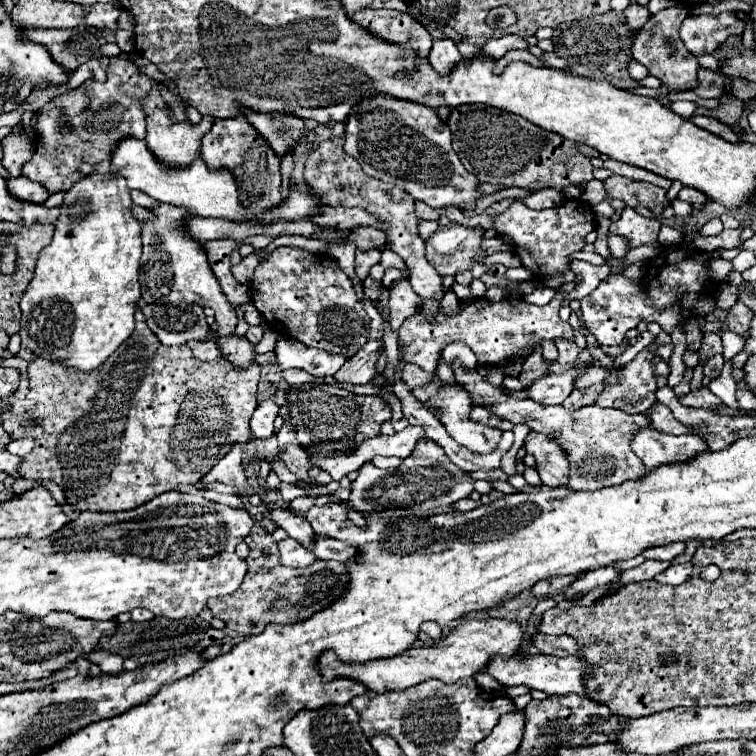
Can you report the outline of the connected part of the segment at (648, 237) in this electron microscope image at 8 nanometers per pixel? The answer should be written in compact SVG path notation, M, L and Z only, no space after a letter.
M626 206L622 210L620 218L610 224L610 234L620 234L620 236L628 238L630 248L634 248L640 244L656 242L658 240L658 226L662 226L660 220L642 218L640 214L636 214L632 208Z

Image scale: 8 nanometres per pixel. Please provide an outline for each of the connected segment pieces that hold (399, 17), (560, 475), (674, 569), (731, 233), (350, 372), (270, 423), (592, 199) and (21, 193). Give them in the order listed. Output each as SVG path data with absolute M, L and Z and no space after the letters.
M358 10L352 14L352 20L356 20L362 28L370 32L376 32L376 36L388 42L410 46L420 56L428 56L428 50L432 48L430 32L420 22L410 18L406 12Z
M530 432L524 440L524 446L530 454L534 454L534 458L538 462L538 472L544 478L548 476L546 486L556 488L556 486L568 484L568 480L570 480L570 460L568 460L568 454L560 448L560 444L554 438L550 438L546 434Z
M692 562L676 564L676 566L670 566L664 572L660 572L654 580L660 582L660 584L680 584L680 582L684 582L692 574L692 568L694 568Z
M740 224L740 228L738 230L724 230L724 234L720 234L720 244L724 246L724 248L734 248L734 246L738 246L740 244L740 232L742 232L742 228L744 228L744 224Z
M368 340L358 354L354 354L346 364L336 372L336 380L350 384L368 384L376 378L376 362L382 354L382 340Z
M272 400L262 402L262 404L256 408L256 412L254 412L252 420L250 420L250 430L252 430L252 434L258 436L258 438L262 438L262 440L272 438L272 434L274 434L274 418L278 416L278 410L280 410L280 408L278 408Z
M592 180L592 182L588 182L586 184L586 188L582 190L582 194L580 194L580 200L584 200L584 202L588 202L588 204L598 204L598 202L602 202L604 200L604 196L606 196L606 190L604 190L604 184L600 182L600 180Z
M24 176L18 178L10 178L8 180L8 190L12 190L12 194L16 194L18 198L30 200L30 202L46 202L46 198L50 196L48 190Z

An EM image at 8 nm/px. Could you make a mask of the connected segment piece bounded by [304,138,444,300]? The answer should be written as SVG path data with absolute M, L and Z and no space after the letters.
M330 138L328 142L322 142L314 152L310 152L304 166L304 178L308 186L314 188L320 194L322 202L328 206L360 206L368 210L370 214L384 218L384 222L390 224L390 230L386 232L388 246L406 262L414 292L422 298L440 300L444 296L444 286L436 270L424 258L424 240L418 236L418 218L414 214L414 198L408 192L400 190L398 186L366 176L362 166L356 162L356 158L348 156L342 146L344 146L342 138Z

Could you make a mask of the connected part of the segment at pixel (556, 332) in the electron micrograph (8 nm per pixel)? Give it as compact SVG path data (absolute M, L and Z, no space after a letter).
M556 294L552 302L544 306L536 306L526 302L522 296L506 296L500 302L491 302L488 298L470 298L460 302L458 314L446 314L438 310L432 320L420 310L416 316L408 318L402 328L398 330L400 340L404 344L404 360L414 362L424 372L434 374L440 362L442 350L452 342L464 342L472 348L478 362L488 368L504 368L510 364L512 358L518 356L522 350L538 350L544 340L564 338L574 342L574 330L568 322L558 318L558 310L562 306L564 294Z

